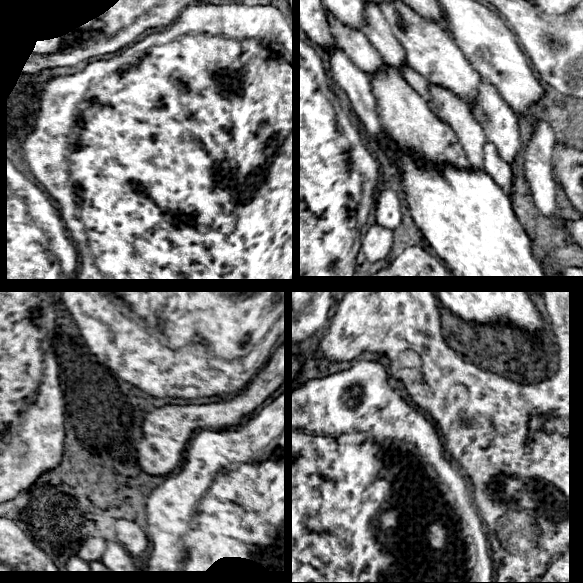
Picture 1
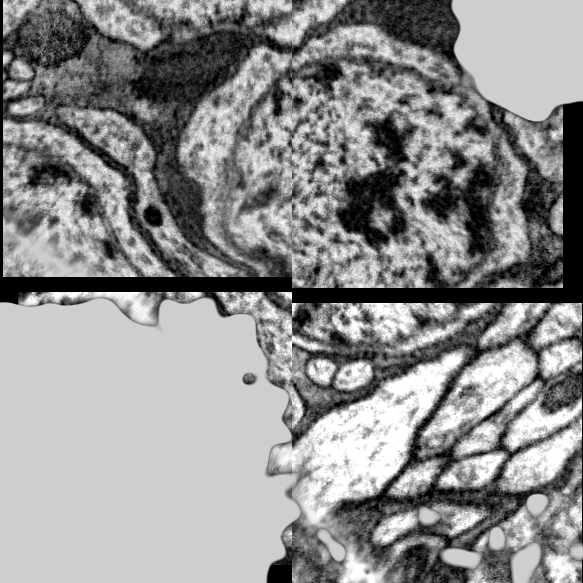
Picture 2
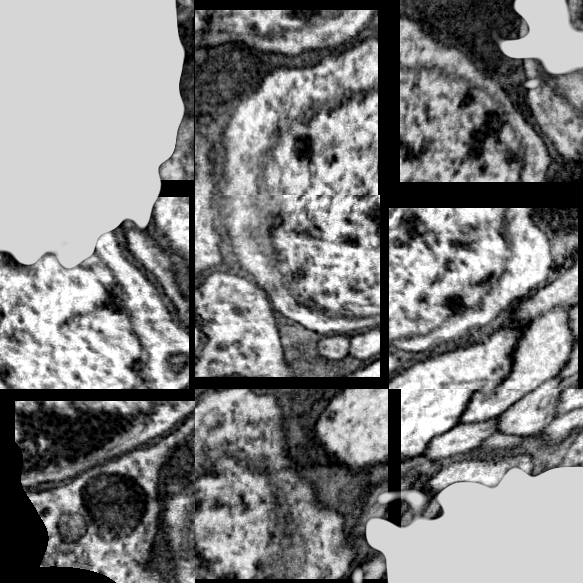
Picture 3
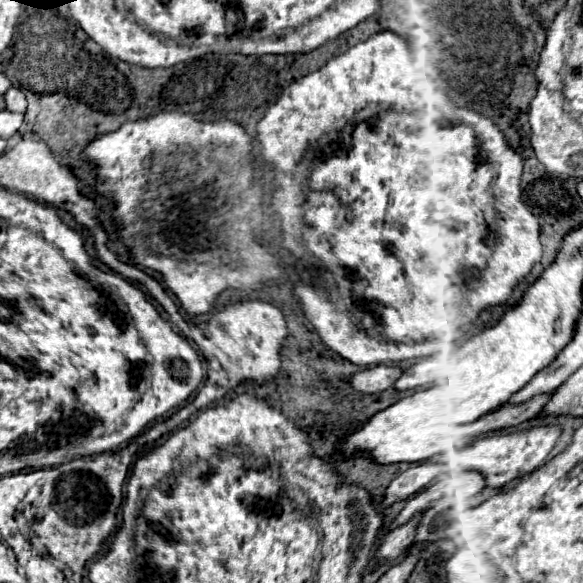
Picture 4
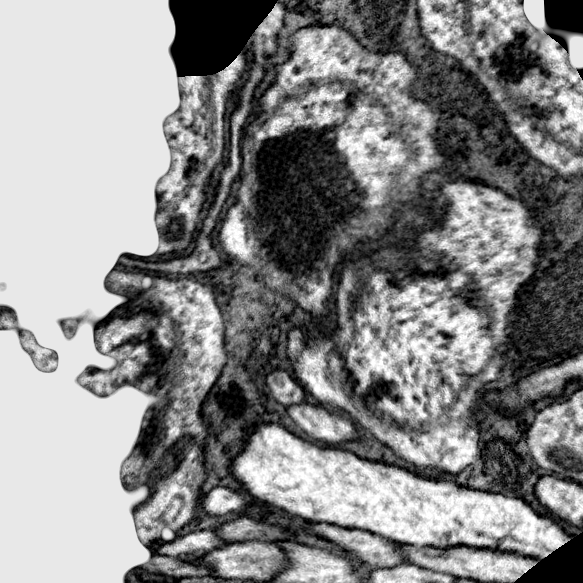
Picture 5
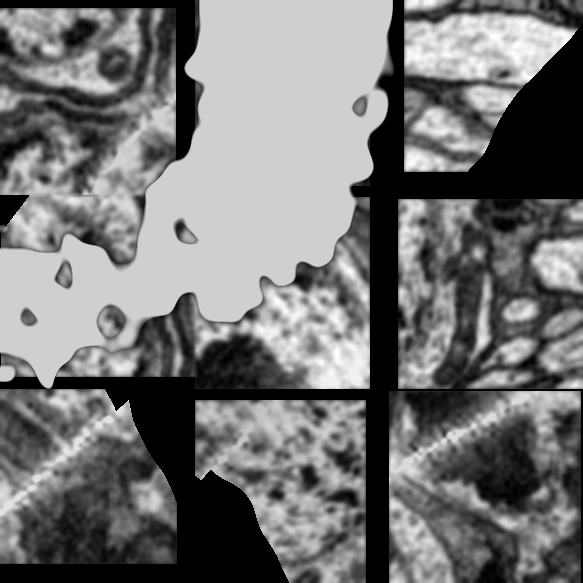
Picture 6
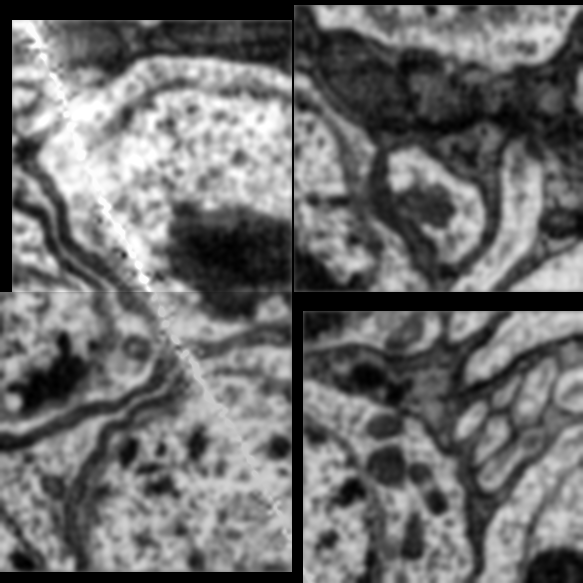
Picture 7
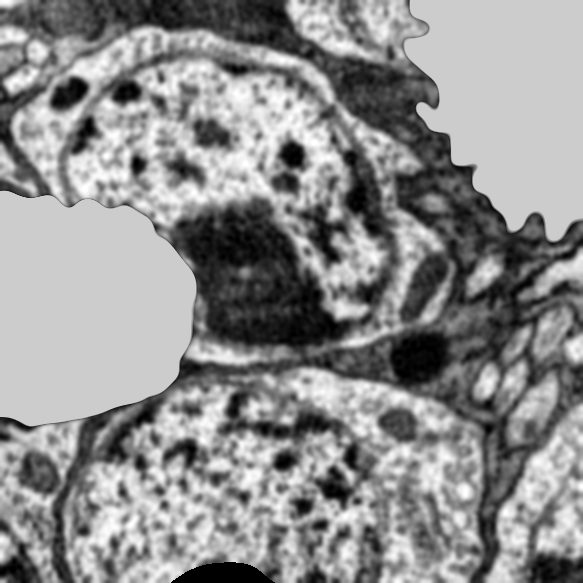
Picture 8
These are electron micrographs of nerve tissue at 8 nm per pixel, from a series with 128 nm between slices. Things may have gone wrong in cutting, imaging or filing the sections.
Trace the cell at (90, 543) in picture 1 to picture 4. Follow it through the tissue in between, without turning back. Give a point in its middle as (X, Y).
(15, 98)

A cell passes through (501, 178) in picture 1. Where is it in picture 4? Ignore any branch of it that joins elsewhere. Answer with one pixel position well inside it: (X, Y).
(503, 417)

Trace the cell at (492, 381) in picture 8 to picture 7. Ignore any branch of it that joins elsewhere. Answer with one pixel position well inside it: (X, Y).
(474, 418)

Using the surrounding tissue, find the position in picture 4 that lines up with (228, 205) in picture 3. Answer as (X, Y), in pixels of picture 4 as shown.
(227, 214)

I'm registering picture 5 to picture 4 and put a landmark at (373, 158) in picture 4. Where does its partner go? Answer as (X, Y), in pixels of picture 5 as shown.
(442, 274)

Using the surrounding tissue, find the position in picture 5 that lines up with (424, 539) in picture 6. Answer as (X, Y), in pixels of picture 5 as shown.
(221, 322)

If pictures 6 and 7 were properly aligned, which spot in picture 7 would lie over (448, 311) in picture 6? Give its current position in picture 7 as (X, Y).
(384, 496)

